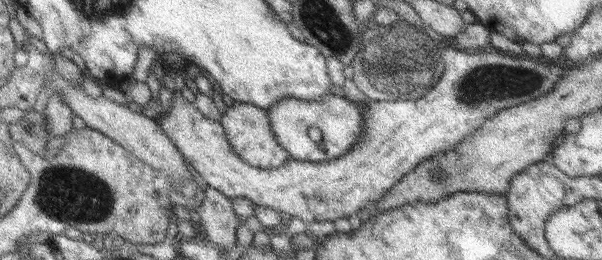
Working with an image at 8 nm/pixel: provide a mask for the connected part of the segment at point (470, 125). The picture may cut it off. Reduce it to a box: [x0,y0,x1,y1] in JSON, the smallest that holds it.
[162,44,569,225]

